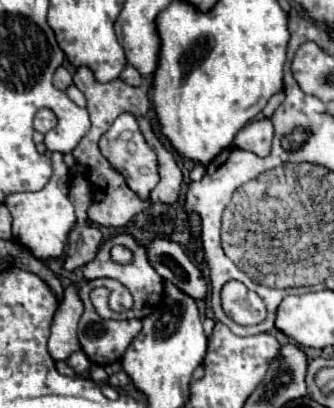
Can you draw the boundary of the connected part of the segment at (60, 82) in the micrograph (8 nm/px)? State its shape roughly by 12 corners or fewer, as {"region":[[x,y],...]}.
{"region":[[63,66],[55,70],[53,86],[67,90],[73,84],[71,74]]}

